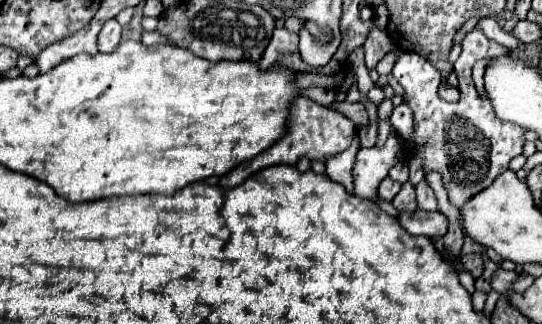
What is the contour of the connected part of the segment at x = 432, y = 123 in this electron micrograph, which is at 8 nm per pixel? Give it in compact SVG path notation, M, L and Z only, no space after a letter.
M474 27L461 42L462 51L454 63L454 70L460 81L460 101L458 103L446 103L438 97L438 83L440 73L416 53L410 51L398 51L396 65L392 69L392 75L398 79L398 83L406 89L404 103L410 105L414 111L414 139L406 141L406 151L414 149L420 151L424 159L424 171L438 171L442 175L444 187L448 191L448 199L454 207L462 209L474 193L480 193L482 189L490 187L494 179L508 169L510 159L518 157L526 143L526 129L514 123L500 121L494 113L494 107L490 105L488 97L480 97L476 93L474 81L472 81L472 65L478 59L484 57L496 57L502 53L500 43L490 41L478 27Z

